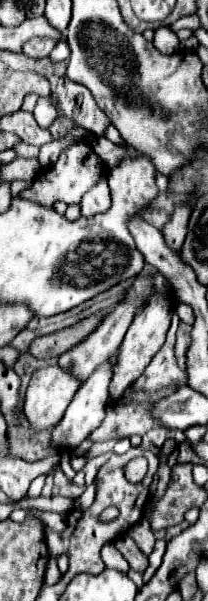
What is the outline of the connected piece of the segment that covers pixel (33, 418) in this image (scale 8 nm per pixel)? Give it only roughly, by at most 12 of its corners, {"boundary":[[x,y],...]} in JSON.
{"boundary":[[58,365],[38,369],[22,407],[34,431],[62,419],[80,383]]}

